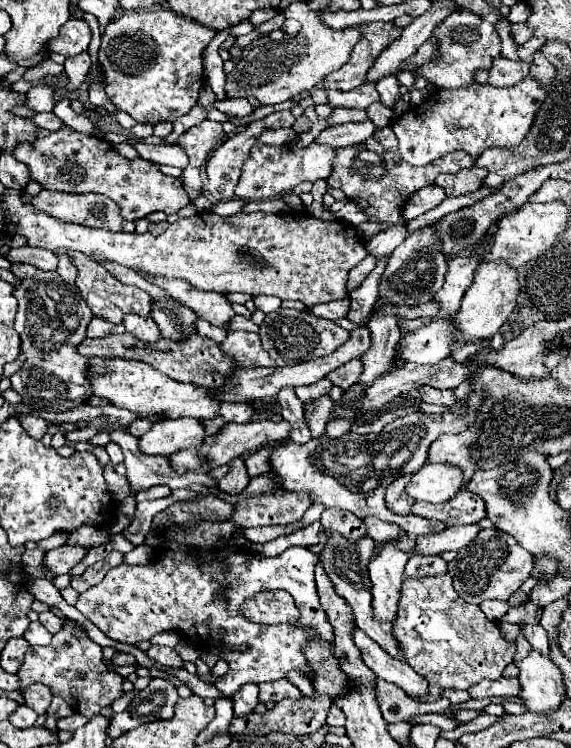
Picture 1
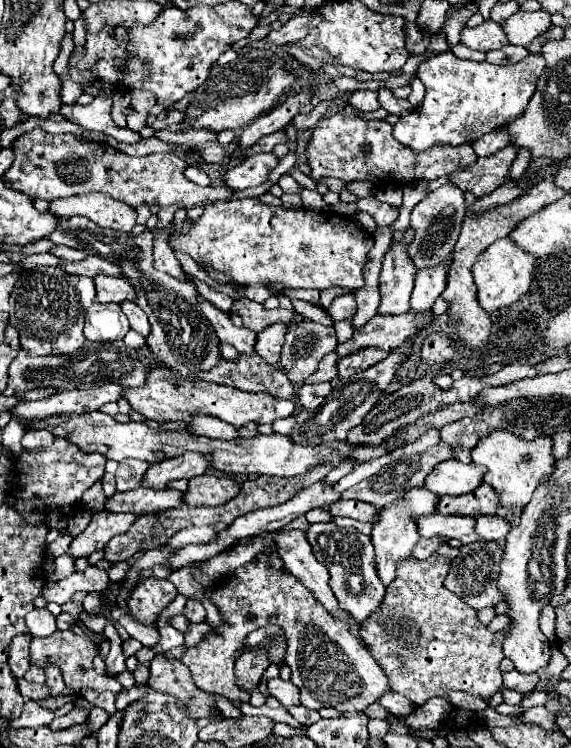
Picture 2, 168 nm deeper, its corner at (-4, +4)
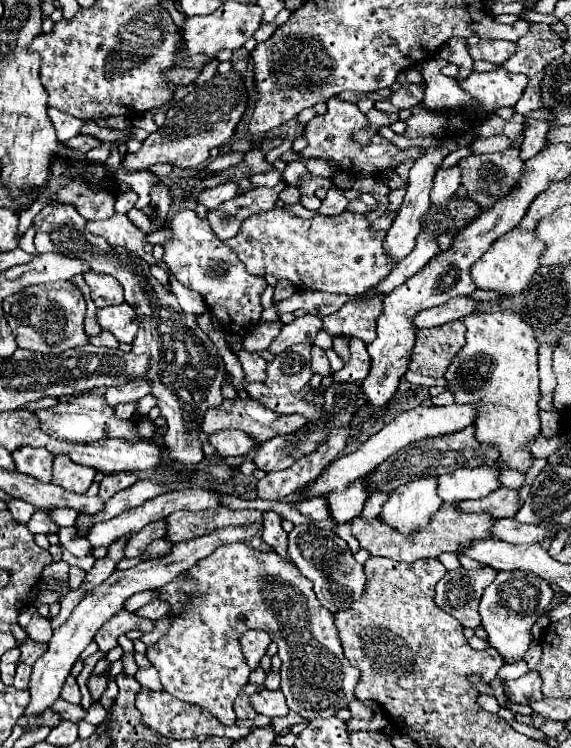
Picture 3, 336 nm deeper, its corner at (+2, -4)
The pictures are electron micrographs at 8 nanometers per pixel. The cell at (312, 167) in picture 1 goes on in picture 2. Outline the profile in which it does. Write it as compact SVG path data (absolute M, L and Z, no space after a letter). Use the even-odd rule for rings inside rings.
M274 153L252 155L236 169L226 171L222 175L222 183L230 189L236 189L236 191L262 185L268 179L270 171L276 167L276 163L278 163L278 157Z

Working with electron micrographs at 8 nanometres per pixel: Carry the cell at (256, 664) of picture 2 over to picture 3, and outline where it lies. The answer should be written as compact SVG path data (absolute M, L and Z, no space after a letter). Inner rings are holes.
M246 631L242 635L240 643L242 643L242 653L244 653L244 659L250 667L250 671L256 671L270 645L270 635L264 631Z

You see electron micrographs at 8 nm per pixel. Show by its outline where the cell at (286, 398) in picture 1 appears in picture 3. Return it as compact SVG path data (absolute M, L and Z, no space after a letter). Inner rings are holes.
M304 315L294 319L292 323L284 325L280 335L270 343L270 347L266 351L270 351L272 355L280 355L284 349L288 349L290 345L296 343L312 343L316 333L322 329L322 319L314 317L314 315Z

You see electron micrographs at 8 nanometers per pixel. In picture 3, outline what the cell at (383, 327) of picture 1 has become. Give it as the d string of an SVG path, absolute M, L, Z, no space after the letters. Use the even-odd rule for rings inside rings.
M432 147L432 149L426 149L424 157L420 157L414 167L410 169L410 179L408 179L408 193L404 197L404 203L400 207L400 213L398 217L392 221L392 227L386 231L386 237L384 237L384 249L388 253L388 257L400 261L404 259L404 255L408 255L416 243L416 235L422 231L422 225L420 225L420 217L428 211L430 207L430 189L432 189L432 181L434 181L434 175L436 175L436 169L438 165L442 163L442 159L448 155L446 149L438 149L438 147Z

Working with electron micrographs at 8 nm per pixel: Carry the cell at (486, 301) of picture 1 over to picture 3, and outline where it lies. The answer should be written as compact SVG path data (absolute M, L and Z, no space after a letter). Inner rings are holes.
M512 229L500 239L496 239L496 243L472 265L472 281L476 283L478 289L496 291L502 297L518 295L528 287L534 271L540 267L538 257L542 251L544 251L544 243L534 237L534 231L524 233L524 231Z

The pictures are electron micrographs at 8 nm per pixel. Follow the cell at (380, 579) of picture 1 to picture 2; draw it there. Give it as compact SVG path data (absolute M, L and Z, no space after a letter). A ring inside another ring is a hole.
M412 487L406 491L406 495L394 503L388 503L384 507L378 509L376 521L372 523L372 543L376 549L376 565L378 565L378 575L382 579L382 583L390 583L394 581L394 573L396 573L396 565L398 559L406 559L410 557L410 551L414 549L414 543L418 543L420 535L418 535L418 519L420 517L428 517L436 513L436 505L438 505L438 495L432 493L426 487Z

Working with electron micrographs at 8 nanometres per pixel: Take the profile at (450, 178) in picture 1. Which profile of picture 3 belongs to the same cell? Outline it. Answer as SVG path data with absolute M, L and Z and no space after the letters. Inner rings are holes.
M506 149L502 153L488 153L488 155L470 155L458 163L460 173L462 173L462 185L466 189L466 197L472 199L474 203L480 203L480 207L492 207L500 197L512 191L516 185L520 173L522 173L522 159L518 157L518 149Z

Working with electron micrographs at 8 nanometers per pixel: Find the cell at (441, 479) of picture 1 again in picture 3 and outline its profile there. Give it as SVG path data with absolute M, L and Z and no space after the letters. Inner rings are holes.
M492 467L456 469L438 477L438 497L444 503L460 503L466 499L482 499L500 487L498 471Z

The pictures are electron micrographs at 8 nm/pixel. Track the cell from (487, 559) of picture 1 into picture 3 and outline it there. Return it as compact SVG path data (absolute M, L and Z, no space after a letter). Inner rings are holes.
M488 565L476 571L468 571L464 567L460 567L460 571L448 571L436 585L436 605L454 615L462 627L474 629L480 625L480 595L496 575L498 571Z

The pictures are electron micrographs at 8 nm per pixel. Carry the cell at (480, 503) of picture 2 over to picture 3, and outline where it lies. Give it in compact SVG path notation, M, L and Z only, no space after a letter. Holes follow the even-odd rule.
M502 485L492 495L486 495L484 499L474 499L468 503L458 503L458 507L462 511L468 511L468 513L484 511L494 519L514 517L518 511L518 491L512 491L512 489Z

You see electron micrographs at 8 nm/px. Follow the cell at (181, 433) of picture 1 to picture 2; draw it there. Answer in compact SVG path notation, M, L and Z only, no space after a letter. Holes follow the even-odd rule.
M202 417L202 419L194 419L194 423L190 423L190 431L194 435L204 435L208 439L238 439L238 431L236 427L220 421L220 419L210 419L210 417Z

